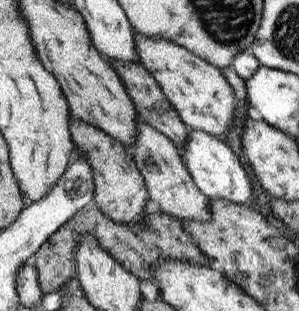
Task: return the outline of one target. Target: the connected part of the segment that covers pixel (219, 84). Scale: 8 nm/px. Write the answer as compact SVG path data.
M134 30L134 42L140 63L154 76L166 99L174 106L189 132L204 131L216 138L226 139L234 127L237 99L221 68L194 55L185 47L160 37L146 37Z

